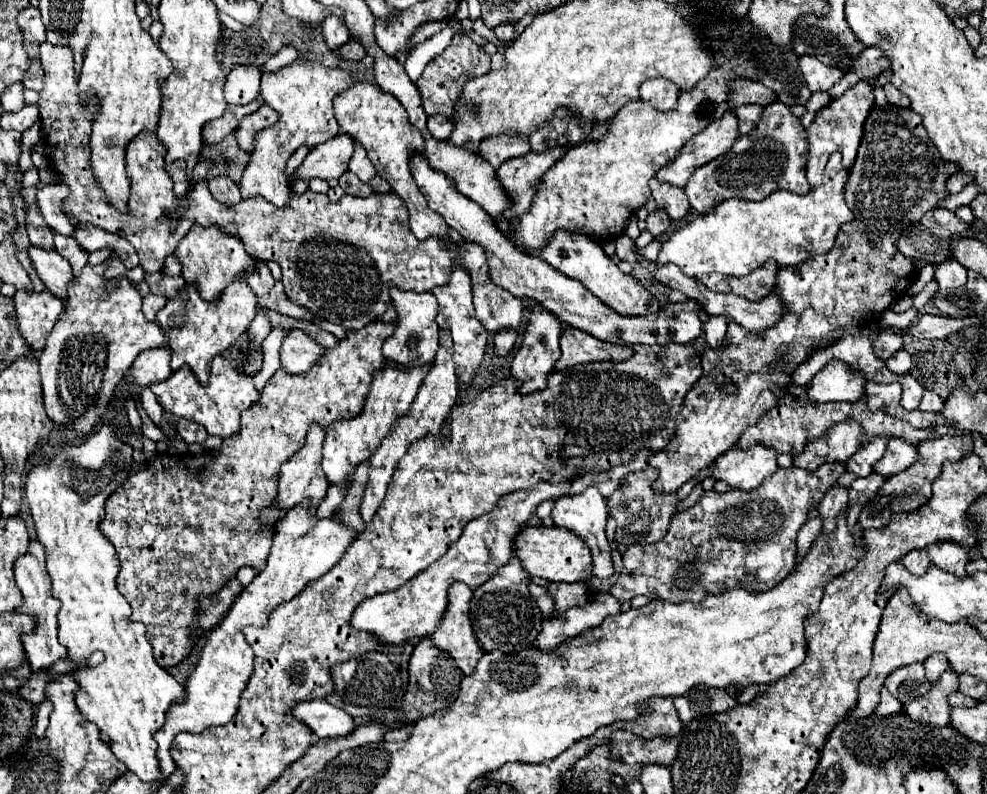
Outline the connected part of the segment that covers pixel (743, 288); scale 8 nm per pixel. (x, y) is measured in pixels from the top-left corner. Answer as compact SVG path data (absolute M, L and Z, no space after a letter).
M767 261L761 269L745 277L729 277L721 273L711 273L711 275L697 277L697 281L707 285L711 291L735 293L735 295L747 297L749 301L759 301L767 297L773 289L773 267L775 267L775 261Z

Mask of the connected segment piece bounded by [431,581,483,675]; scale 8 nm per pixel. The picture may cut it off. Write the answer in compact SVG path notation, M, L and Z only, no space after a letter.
M455 581L449 587L447 611L439 627L431 635L433 643L441 645L441 649L445 649L455 659L455 663L465 675L471 675L475 671L475 665L483 655L481 647L477 645L477 639L473 637L469 621L471 593L473 591L461 581Z

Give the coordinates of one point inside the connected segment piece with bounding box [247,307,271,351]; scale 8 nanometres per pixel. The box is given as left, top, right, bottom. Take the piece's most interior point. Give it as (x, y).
(259, 329)

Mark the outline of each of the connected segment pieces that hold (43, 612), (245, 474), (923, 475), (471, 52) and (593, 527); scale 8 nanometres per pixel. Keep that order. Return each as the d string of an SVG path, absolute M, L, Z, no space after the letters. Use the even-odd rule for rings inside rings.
M31 541L29 553L17 559L15 565L15 581L23 593L23 607L17 609L19 613L33 613L37 625L29 633L21 633L21 641L25 647L25 655L31 663L33 671L45 671L53 663L67 657L67 649L57 641L57 613L59 613L59 601L51 595L51 581L45 569L45 549L39 541Z
M371 321L359 331L347 331L337 347L323 349L319 361L307 373L289 377L289 373L279 369L263 387L261 399L241 413L241 431L237 437L225 439L219 449L205 449L199 455L177 457L165 451L145 463L133 463L129 479L107 497L101 531L117 549L121 561L117 589L133 607L131 621L141 621L147 627L153 655L163 669L179 665L193 649L193 643L199 643L197 637L189 637L189 625L195 621L199 597L211 595L229 577L235 577L243 565L255 569L265 565L273 529L261 525L259 513L275 499L281 463L289 461L303 447L311 423L324 425L326 430L338 419L351 419L361 413L373 375L383 369L381 345L393 331L395 321Z
M965 433L965 435L945 435L945 437L939 437L939 439L929 439L929 441L923 441L919 447L917 447L917 461L893 475L893 477L887 478L887 481L883 483L883 487L879 489L876 495L876 500L883 496L898 496L897 503L893 505L897 511L913 511L913 509L919 509L923 505L925 499L929 499L929 493L931 493L931 483L933 479L937 477L937 473L941 471L941 465L945 461L956 462L962 459L961 455L967 453L967 445L971 445L971 435ZM907 487L913 487L913 493L911 495L905 495L905 489Z
M457 33L451 41L451 45L441 53L435 55L423 69L421 79L417 79L417 87L419 93L423 97L423 109L427 115L445 115L445 117L453 117L455 115L455 107L459 105L459 97L463 91L463 85L477 77L477 75L485 75L491 71L491 57L485 53L485 49L477 43L471 41L469 35L461 35Z
M593 485L587 487L587 491L581 493L581 495L559 497L555 501L555 507L553 507L553 513L551 513L551 519L557 527L565 527L565 529L573 531L577 537L581 537L587 543L587 547L591 549L591 555L593 555L593 575L599 577L599 579L607 579L615 573L613 563L611 563L611 545L605 537L607 517L609 517L609 513L607 513L605 497Z

